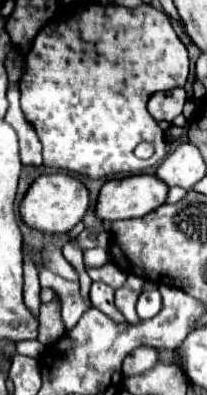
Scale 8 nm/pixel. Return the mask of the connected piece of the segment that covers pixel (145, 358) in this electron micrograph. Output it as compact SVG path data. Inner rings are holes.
M140 345L138 349L134 349L134 351L124 359L122 371L124 371L126 377L130 377L130 375L142 373L142 371L148 371L156 361L158 361L156 349L150 347L150 345Z

